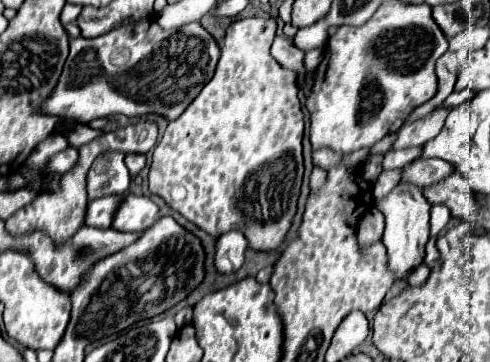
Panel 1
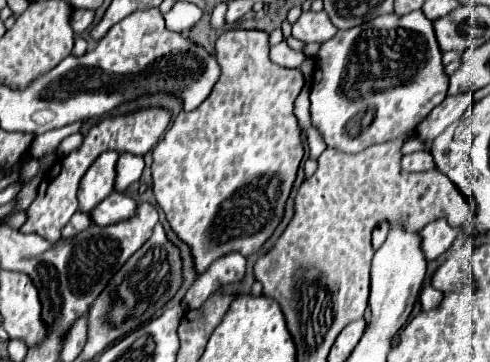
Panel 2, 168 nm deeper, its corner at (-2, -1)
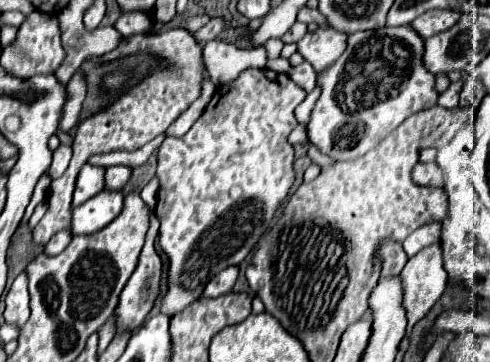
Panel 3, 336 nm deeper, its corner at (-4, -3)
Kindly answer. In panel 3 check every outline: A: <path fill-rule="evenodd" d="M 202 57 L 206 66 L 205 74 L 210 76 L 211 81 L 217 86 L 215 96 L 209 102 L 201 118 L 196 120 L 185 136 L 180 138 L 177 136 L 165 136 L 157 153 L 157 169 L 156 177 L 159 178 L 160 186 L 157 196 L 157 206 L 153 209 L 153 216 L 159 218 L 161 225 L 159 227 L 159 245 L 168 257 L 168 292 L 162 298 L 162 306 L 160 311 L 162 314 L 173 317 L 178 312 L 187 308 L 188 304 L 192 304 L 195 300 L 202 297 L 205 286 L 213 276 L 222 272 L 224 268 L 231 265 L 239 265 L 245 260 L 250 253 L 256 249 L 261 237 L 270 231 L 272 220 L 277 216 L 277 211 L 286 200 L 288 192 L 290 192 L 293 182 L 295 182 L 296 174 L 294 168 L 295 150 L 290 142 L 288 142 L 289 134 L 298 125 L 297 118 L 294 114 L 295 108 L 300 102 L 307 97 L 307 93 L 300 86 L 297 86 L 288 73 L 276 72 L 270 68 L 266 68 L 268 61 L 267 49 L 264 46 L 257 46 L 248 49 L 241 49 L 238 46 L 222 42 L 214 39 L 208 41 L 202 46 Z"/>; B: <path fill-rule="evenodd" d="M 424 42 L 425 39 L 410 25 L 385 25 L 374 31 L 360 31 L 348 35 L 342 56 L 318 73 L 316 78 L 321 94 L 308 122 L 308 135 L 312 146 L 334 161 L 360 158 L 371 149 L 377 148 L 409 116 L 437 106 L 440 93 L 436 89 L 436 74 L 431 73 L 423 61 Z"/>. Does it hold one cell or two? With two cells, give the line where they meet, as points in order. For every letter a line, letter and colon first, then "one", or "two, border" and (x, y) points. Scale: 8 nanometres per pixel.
A: two, border (265, 68), (247, 67), (235, 77), (221, 83), (217, 87)
B: one

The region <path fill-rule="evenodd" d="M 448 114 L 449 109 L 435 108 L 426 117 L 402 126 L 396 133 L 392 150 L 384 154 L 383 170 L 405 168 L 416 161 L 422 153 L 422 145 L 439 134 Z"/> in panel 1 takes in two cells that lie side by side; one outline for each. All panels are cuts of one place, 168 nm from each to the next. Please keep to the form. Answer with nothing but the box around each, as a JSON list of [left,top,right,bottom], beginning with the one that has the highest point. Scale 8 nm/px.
[[392,108,449,150],[382,148,422,170]]

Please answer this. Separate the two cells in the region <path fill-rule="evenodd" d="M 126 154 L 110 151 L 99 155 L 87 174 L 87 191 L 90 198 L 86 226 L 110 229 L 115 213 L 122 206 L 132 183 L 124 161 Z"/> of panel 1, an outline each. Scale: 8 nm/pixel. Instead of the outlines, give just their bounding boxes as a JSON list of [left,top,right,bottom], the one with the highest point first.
[[86,151,133,200],[86,194,126,229]]

